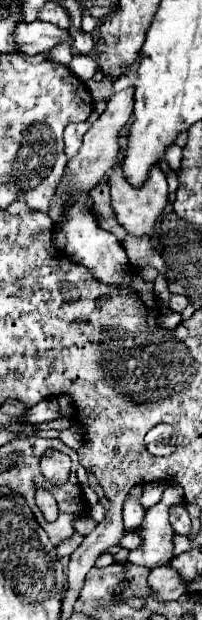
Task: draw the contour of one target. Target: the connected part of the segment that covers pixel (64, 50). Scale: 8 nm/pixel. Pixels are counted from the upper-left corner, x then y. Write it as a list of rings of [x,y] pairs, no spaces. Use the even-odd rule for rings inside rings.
[[[71,42],[57,44],[57,46],[49,51],[49,56],[51,56],[51,60],[55,60],[57,64],[69,66],[71,56],[73,56],[73,52],[71,52]]]

